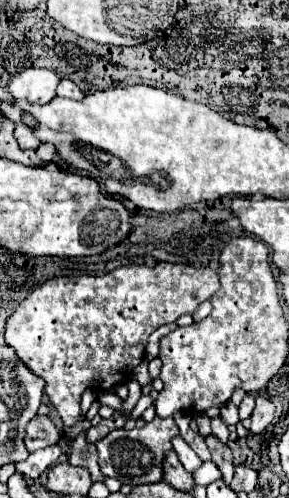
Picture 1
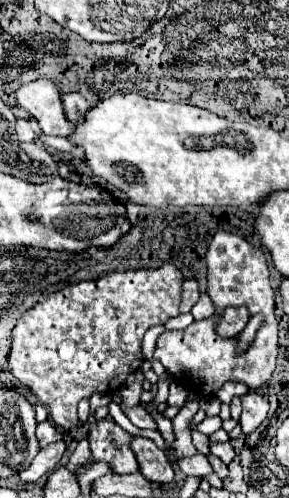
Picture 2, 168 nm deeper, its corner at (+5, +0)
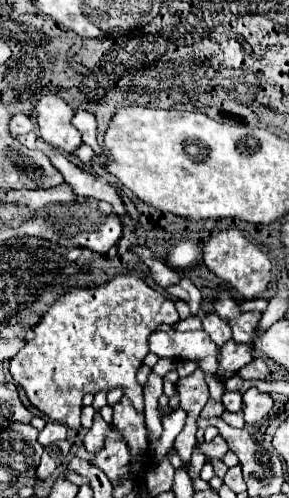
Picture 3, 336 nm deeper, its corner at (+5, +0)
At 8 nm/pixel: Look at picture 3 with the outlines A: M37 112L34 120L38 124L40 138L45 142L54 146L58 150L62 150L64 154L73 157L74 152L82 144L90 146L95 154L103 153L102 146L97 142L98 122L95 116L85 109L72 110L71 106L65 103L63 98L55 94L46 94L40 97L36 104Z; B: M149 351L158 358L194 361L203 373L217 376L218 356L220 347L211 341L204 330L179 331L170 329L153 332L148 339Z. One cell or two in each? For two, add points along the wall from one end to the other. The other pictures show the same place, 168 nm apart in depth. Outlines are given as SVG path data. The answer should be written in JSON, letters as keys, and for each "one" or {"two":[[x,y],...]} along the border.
{"A":{"two":[[74,111],[71,122],[80,133],[81,140],[84,143]]},"B":"one"}

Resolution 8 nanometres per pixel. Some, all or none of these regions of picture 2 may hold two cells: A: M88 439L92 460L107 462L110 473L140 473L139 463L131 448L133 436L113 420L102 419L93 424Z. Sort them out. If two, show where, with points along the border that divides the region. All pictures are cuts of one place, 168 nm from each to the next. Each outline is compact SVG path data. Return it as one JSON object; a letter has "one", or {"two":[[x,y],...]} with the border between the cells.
{"A":"one"}

